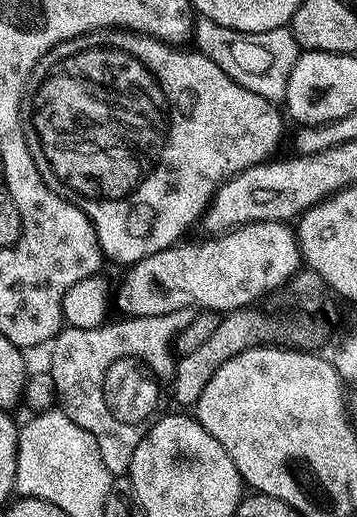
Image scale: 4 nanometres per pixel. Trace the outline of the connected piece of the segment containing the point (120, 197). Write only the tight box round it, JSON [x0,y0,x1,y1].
[20,29,283,267]

